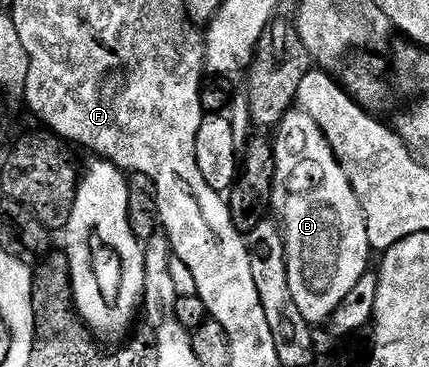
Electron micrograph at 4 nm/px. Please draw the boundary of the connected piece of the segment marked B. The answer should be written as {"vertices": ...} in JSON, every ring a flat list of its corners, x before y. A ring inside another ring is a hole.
{"vertices":[[300,111,286,113,274,130,273,148,275,178,271,187,270,208,273,213,275,209,274,216,281,222,283,231,289,295,293,297,293,303,297,303,297,311,305,315,309,324,319,327,330,320,349,291,353,290,361,277,369,271,370,265,367,264,371,261,373,250,369,243,369,231,365,227,365,215,326,137,309,115]]}

